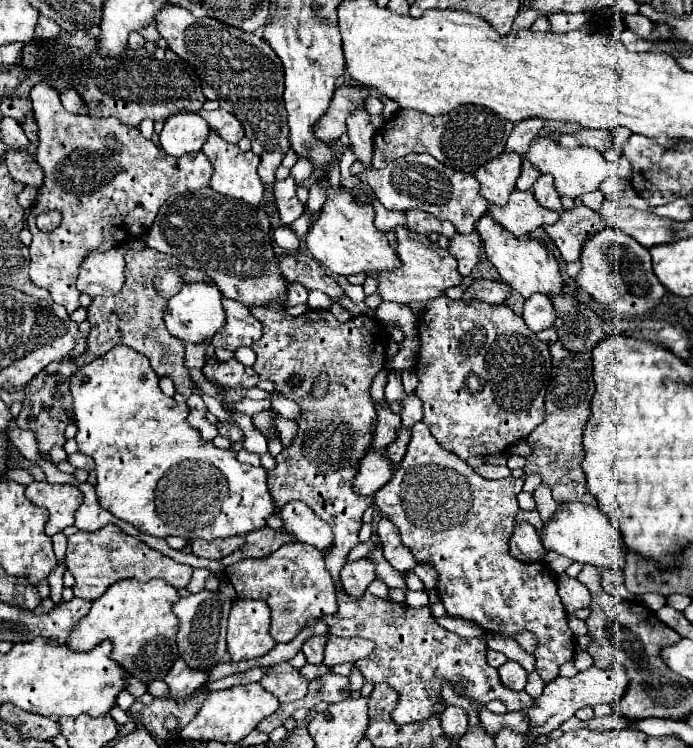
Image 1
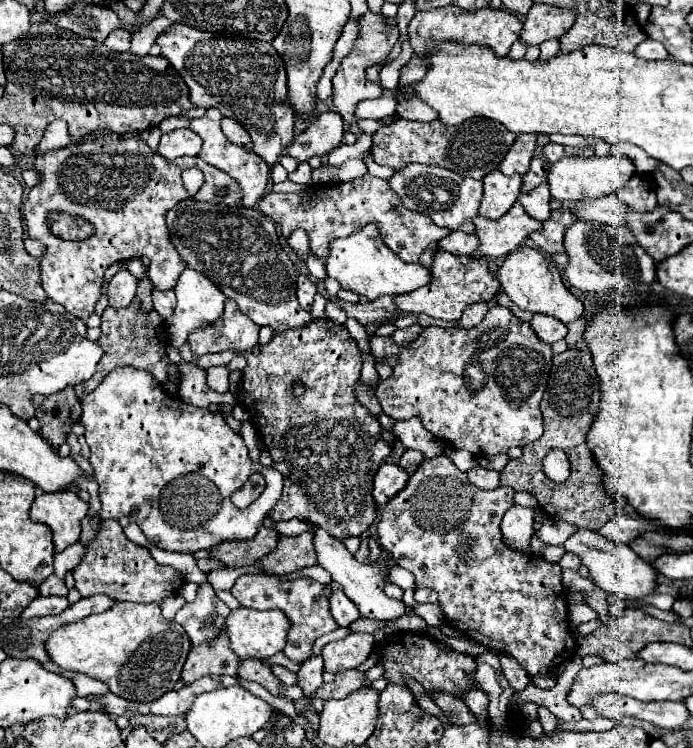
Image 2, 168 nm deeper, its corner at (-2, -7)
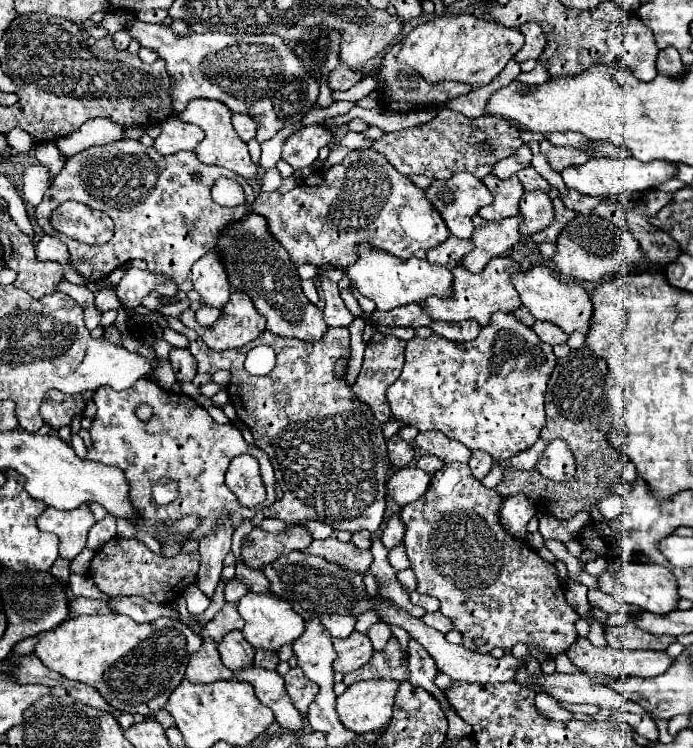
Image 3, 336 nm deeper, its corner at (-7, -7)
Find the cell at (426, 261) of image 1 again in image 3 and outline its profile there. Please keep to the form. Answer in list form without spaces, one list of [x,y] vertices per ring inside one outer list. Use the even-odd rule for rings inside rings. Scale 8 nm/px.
[[[496,257],[492,259],[482,273],[474,275],[468,269],[462,267],[454,267],[454,297],[448,299],[440,299],[440,297],[428,297],[428,301],[422,303],[422,309],[432,317],[432,319],[440,319],[440,321],[466,321],[466,319],[474,319],[476,323],[480,323],[482,327],[488,325],[492,313],[496,311],[504,311],[504,313],[514,313],[522,301],[516,293],[516,289],[510,283],[510,277],[514,273],[520,273],[520,265],[510,259],[510,257]]]

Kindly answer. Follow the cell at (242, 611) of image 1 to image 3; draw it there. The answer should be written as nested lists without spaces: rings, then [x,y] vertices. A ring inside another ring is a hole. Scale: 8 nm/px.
[[[248,593],[248,597],[240,599],[238,611],[240,611],[242,619],[246,621],[246,625],[242,629],[244,639],[252,647],[278,651],[282,645],[294,643],[304,633],[304,619],[294,611],[294,607],[288,601],[284,601],[272,593]]]

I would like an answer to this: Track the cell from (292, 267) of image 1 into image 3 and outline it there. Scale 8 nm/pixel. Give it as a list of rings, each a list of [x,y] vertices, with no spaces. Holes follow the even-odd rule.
[[[418,303],[396,307],[396,309],[390,309],[388,313],[374,311],[372,319],[374,319],[374,323],[382,323],[382,325],[390,325],[390,327],[416,329],[416,327],[430,327],[432,325],[432,319],[422,311],[422,307]]]

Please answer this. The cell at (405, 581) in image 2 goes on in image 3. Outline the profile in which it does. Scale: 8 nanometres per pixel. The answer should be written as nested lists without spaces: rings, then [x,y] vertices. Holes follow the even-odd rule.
[[[404,543],[396,545],[396,549],[390,549],[390,555],[388,555],[388,561],[390,565],[396,569],[396,571],[402,571],[402,569],[408,569],[410,567],[410,561],[404,553]]]

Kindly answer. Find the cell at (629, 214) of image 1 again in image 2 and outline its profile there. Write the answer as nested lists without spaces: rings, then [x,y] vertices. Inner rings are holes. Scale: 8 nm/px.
[[[613,193],[613,195],[599,197],[599,199],[579,201],[577,207],[573,209],[573,213],[581,221],[599,221],[599,223],[607,223],[607,225],[621,225],[621,217],[627,217],[625,209],[627,209],[627,205],[619,199],[617,193]]]

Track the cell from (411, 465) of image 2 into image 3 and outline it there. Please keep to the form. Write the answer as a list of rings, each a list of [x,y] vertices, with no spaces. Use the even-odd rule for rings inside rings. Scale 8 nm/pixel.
[[[422,455],[422,457],[416,461],[416,467],[422,469],[422,471],[426,471],[426,473],[436,473],[436,471],[440,471],[440,469],[444,467],[444,461],[440,461],[440,459],[434,457],[434,455]]]

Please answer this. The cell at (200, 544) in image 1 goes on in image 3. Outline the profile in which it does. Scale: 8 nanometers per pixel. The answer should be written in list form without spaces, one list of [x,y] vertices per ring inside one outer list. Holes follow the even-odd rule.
[[[258,527],[250,531],[250,535],[244,539],[242,547],[242,559],[252,569],[262,569],[276,557],[290,553],[294,549],[306,549],[312,541],[312,533],[306,527],[288,527],[282,533],[268,533]]]

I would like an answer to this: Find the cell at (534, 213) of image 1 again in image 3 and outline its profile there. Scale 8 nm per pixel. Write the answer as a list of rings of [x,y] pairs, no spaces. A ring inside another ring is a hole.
[[[474,215],[472,221],[474,221],[474,233],[470,241],[474,249],[468,255],[464,255],[458,265],[470,269],[470,273],[480,273],[490,259],[504,255],[512,245],[520,241],[518,227],[522,223],[522,217],[516,215],[502,219],[498,223],[490,223],[484,221],[480,215]]]

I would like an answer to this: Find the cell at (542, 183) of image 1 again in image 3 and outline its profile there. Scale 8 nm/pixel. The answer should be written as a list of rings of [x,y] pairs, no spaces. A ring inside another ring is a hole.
[[[544,191],[524,193],[520,199],[520,215],[524,219],[520,225],[522,235],[532,235],[536,231],[542,231],[554,219],[552,201]]]

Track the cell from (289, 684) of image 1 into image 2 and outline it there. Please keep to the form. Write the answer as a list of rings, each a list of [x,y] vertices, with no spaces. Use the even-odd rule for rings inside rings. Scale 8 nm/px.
[[[245,659],[241,661],[241,667],[239,667],[239,677],[243,679],[249,679],[249,681],[255,681],[259,685],[263,685],[271,695],[275,697],[281,697],[285,685],[273,675],[271,667],[259,659]]]

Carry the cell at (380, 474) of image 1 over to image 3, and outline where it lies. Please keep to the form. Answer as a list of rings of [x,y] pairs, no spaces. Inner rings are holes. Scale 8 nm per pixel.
[[[404,467],[400,471],[396,471],[388,483],[388,495],[398,503],[398,505],[408,505],[412,501],[416,501],[418,497],[422,497],[428,491],[430,485],[430,475],[420,471],[418,467]]]

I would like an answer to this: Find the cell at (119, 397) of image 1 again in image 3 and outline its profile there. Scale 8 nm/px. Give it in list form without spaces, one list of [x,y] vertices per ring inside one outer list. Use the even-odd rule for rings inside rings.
[[[144,377],[144,381],[136,381],[132,389],[124,389],[124,391],[100,387],[94,393],[94,403],[98,407],[98,413],[90,427],[92,447],[88,449],[86,459],[120,467],[124,471],[130,485],[130,499],[138,509],[138,521],[134,525],[137,529],[154,533],[154,537],[160,543],[164,543],[164,539],[172,543],[172,535],[167,534],[168,525],[186,515],[196,513],[202,517],[202,525],[190,537],[200,541],[200,537],[214,531],[216,519],[222,511],[228,511],[232,515],[232,525],[238,527],[244,519],[252,519],[258,511],[270,507],[276,501],[274,499],[276,479],[274,479],[274,469],[268,461],[268,455],[256,445],[248,445],[242,433],[232,423],[218,425],[208,415],[208,411],[202,409],[188,395],[166,391],[158,387],[152,379]],[[140,403],[148,403],[154,409],[152,419],[146,423],[140,421],[134,413],[134,409]],[[242,453],[260,453],[260,477],[266,489],[266,499],[254,509],[242,507],[236,495],[232,495],[232,491],[224,483],[224,473],[230,461]],[[134,477],[140,477],[140,479],[134,481]],[[164,477],[178,483],[180,495],[170,505],[156,505],[150,497],[150,491],[152,491],[152,485]],[[161,525],[164,529],[158,531],[157,528]]]

